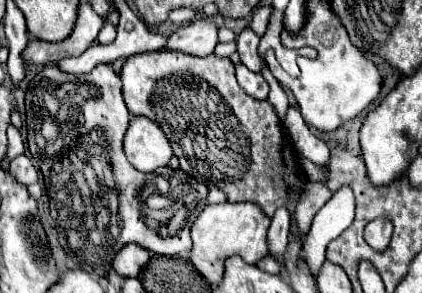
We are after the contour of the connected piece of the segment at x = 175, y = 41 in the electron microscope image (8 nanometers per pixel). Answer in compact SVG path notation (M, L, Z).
M201 16L201 18L195 18L191 24L175 30L167 38L167 44L163 50L175 50L191 56L207 56L207 54L213 54L217 42L219 40L217 40L215 20Z

